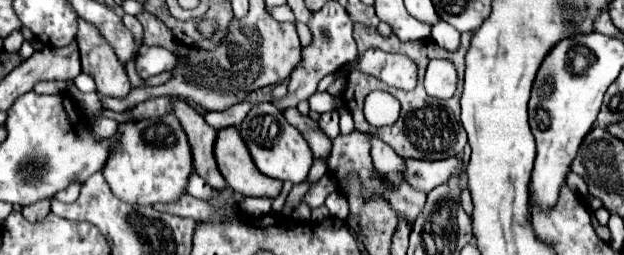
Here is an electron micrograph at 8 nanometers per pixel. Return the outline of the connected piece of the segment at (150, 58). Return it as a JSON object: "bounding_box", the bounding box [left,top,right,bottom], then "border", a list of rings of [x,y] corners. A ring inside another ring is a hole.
{"bounding_box":[136,45,178,79],"border":[[[142,45],[136,57],[136,69],[142,79],[158,75],[162,71],[170,71],[178,63],[178,57],[162,47],[146,47]]]}

